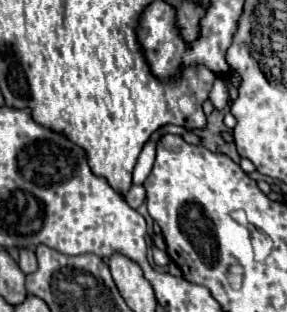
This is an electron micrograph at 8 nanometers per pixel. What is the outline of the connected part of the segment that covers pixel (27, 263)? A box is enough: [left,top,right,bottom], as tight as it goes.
[18,249,38,275]

